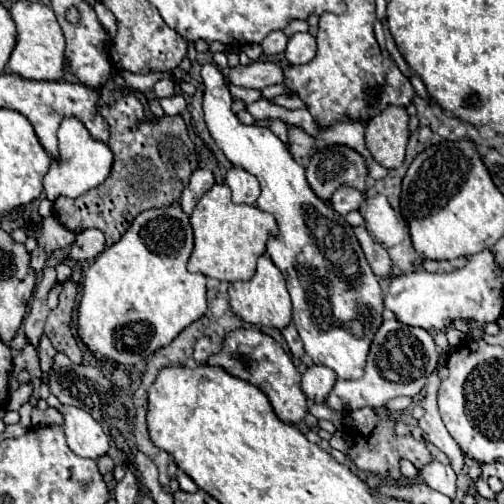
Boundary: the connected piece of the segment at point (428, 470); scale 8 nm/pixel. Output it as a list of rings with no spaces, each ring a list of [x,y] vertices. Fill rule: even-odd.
[[[434,461],[420,471],[420,477],[428,487],[448,495],[450,499],[456,497],[456,473],[450,465],[442,465],[442,463]]]

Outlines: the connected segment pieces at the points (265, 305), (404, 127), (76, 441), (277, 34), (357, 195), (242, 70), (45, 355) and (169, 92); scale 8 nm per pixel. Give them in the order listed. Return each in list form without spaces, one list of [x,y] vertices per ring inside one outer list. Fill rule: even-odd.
[[[262,255],[258,259],[256,275],[250,281],[230,283],[228,295],[230,295],[232,311],[238,317],[242,317],[244,321],[248,321],[248,323],[284,329],[292,321],[292,303],[290,303],[290,293],[286,289],[286,279],[284,279],[280,269],[272,263],[272,259],[268,255]]]
[[[386,107],[366,123],[366,147],[388,169],[402,165],[408,137],[408,113],[404,107]]]
[[[48,397],[48,403],[64,415],[66,441],[76,455],[88,459],[98,459],[106,455],[110,447],[110,437],[92,415],[88,415],[84,409],[62,405],[56,397]]]
[[[272,31],[260,45],[266,55],[278,55],[278,53],[284,53],[286,43],[288,43],[288,37],[284,35],[284,31]]]
[[[340,187],[332,199],[330,199],[330,205],[340,213],[340,215],[348,215],[350,211],[358,209],[360,203],[366,199],[366,193],[364,191],[356,191],[352,187]]]
[[[254,61],[246,67],[238,65],[238,67],[230,69],[228,77],[230,77],[230,83],[234,83],[234,85],[254,87],[254,89],[264,89],[268,85],[284,83],[282,67],[272,61]]]
[[[42,335],[42,341],[40,341],[40,349],[38,349],[38,357],[40,357],[40,367],[42,367],[42,373],[44,373],[44,379],[52,367],[52,359],[56,355],[56,349],[52,347],[50,339],[46,335]]]
[[[160,79],[154,85],[154,95],[156,97],[172,97],[176,93],[176,83],[172,79]]]

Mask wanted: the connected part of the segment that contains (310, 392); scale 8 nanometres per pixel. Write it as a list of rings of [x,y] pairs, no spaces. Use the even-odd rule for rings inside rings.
[[[312,365],[302,375],[302,391],[314,403],[326,401],[336,383],[336,373],[324,365]]]

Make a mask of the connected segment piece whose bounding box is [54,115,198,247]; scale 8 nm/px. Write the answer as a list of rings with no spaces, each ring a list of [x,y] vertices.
[[[164,115],[160,121],[146,119],[134,129],[116,131],[110,135],[108,147],[112,147],[114,153],[114,165],[108,179],[100,187],[94,187],[76,199],[56,199],[54,217],[74,233],[90,227],[100,229],[106,237],[106,245],[110,247],[124,235],[136,215],[154,207],[164,209],[176,203],[188,185],[194,167],[198,169],[198,161],[194,143],[190,141],[186,123],[180,115]]]

